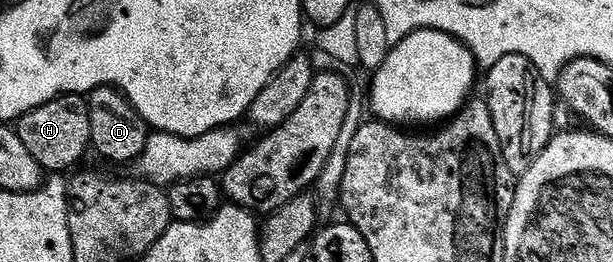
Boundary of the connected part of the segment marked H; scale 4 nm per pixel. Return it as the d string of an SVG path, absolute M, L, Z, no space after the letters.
M79 96L54 98L41 104L41 108L33 108L24 118L19 119L17 129L25 148L29 148L33 158L47 172L74 171L74 166L86 156L87 150L89 154L92 149L89 108L87 102Z

